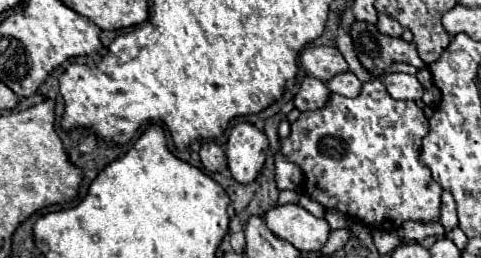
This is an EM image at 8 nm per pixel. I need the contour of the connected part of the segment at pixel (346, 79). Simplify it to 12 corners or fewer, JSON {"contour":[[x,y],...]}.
{"contour":[[351,71],[327,81],[333,93],[357,97],[361,83]]}

